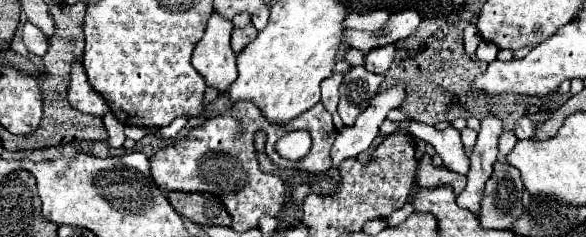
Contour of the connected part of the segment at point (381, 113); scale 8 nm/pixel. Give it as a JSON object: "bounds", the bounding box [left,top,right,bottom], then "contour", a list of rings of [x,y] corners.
{"bounds":[330,81,406,167],"contour":[[[396,81],[392,87],[388,87],[386,91],[378,93],[372,99],[370,107],[358,115],[354,127],[342,127],[330,149],[334,167],[338,167],[344,159],[356,157],[362,151],[366,151],[372,145],[374,137],[378,135],[378,127],[386,119],[388,111],[400,107],[404,97],[406,97],[406,85],[402,81]]]}

